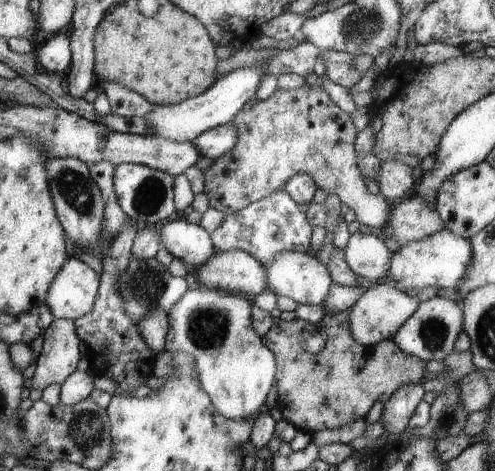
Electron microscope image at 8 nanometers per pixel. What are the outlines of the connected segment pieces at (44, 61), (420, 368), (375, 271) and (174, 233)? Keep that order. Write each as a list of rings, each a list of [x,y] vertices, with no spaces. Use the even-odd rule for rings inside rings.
[[[64,34],[50,36],[46,44],[42,44],[36,60],[48,73],[61,75],[71,63],[70,39]]]
[[[349,310],[337,315],[324,315],[316,324],[304,322],[298,318],[291,321],[275,319],[272,328],[263,336],[269,349],[277,355],[277,384],[278,398],[276,407],[284,419],[297,429],[311,434],[326,429],[335,429],[345,424],[366,418],[368,411],[376,400],[384,402],[407,384],[422,384],[424,372],[431,365],[421,358],[406,354],[392,339],[379,342],[374,346],[364,346],[352,335],[349,323]],[[319,332],[324,335],[325,346],[322,351],[312,354],[302,348],[298,336],[306,336]]]
[[[353,233],[344,251],[349,267],[360,278],[375,281],[389,276],[393,251],[378,236]]]
[[[186,220],[163,224],[160,239],[173,258],[183,260],[191,269],[208,262],[217,252],[209,231]]]

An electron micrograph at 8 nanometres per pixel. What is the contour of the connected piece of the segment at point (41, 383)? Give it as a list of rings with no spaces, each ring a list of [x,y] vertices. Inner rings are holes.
[[[54,319],[43,334],[43,348],[35,359],[32,389],[64,384],[80,362],[80,336],[72,319]]]

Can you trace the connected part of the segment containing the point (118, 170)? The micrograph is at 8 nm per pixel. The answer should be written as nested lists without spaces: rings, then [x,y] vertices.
[[[122,163],[114,169],[113,187],[120,208],[129,216],[129,220],[139,226],[148,226],[164,222],[174,214],[173,182],[175,177],[166,172],[147,166]]]

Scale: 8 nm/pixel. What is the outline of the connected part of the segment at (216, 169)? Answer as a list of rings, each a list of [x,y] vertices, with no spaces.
[[[307,84],[288,90],[277,88],[264,100],[258,100],[254,96],[246,102],[244,108],[238,110],[232,122],[238,131],[234,148],[213,159],[210,168],[203,170],[203,193],[207,196],[210,207],[225,215],[237,213],[253,202],[284,190],[287,183],[297,174],[307,174],[315,180],[317,188],[324,190],[327,195],[337,196],[346,209],[354,210],[356,220],[360,224],[370,228],[382,228],[385,225],[392,204],[382,194],[371,193],[364,184],[363,174],[356,168],[359,164],[356,164],[354,152],[356,128],[352,124],[352,118],[332,102],[332,98],[322,86]]]

